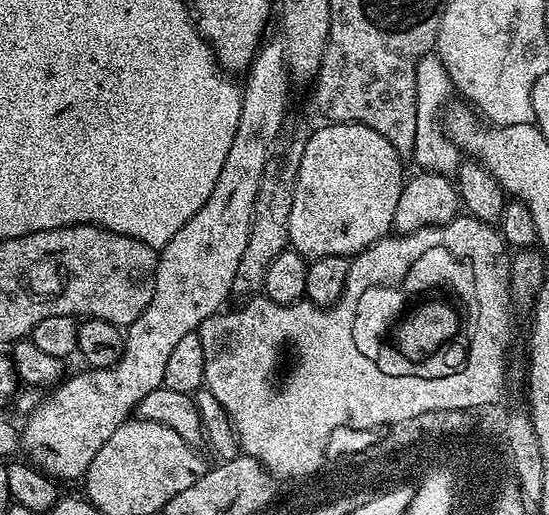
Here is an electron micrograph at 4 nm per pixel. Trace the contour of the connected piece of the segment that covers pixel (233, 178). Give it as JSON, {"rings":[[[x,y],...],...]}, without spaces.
{"rings":[[[267,39],[259,48],[250,63],[242,88],[242,113],[236,126],[236,138],[232,138],[232,146],[228,149],[228,158],[224,158],[224,166],[220,170],[220,178],[216,178],[216,186],[212,186],[212,194],[208,194],[208,202],[172,234],[172,238],[157,253],[158,265],[152,290],[152,302],[144,306],[144,314],[136,318],[124,332],[124,347],[120,358],[107,368],[90,368],[79,376],[63,379],[51,391],[46,401],[39,403],[25,417],[26,425],[20,428],[20,448],[31,456],[33,467],[39,472],[53,478],[55,481],[78,480],[85,477],[88,466],[92,466],[92,458],[116,434],[116,430],[135,413],[140,398],[162,387],[164,382],[165,363],[168,362],[176,342],[184,338],[184,334],[197,332],[209,316],[215,316],[235,291],[234,280],[237,278],[237,267],[244,255],[249,234],[249,222],[252,221],[253,203],[256,201],[257,190],[260,189],[260,178],[264,172],[266,159],[270,148],[282,131],[286,120],[286,107],[290,104],[290,87],[292,81],[286,68],[286,50],[281,39]]]}

